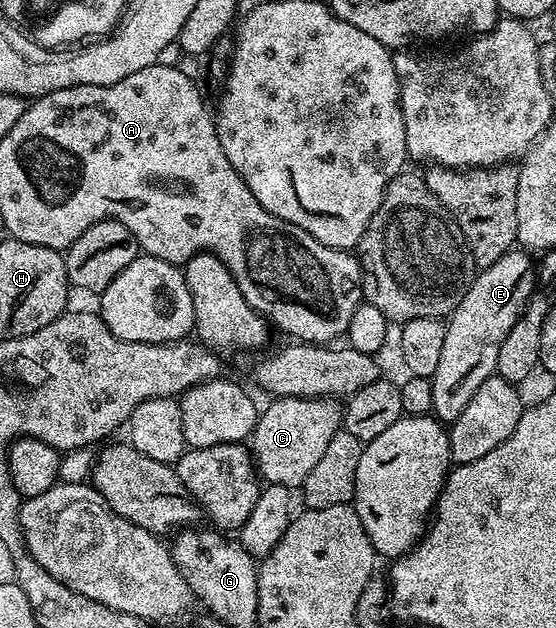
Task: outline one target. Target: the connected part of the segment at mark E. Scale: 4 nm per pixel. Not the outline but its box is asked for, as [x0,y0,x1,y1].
[430,248,537,424]

